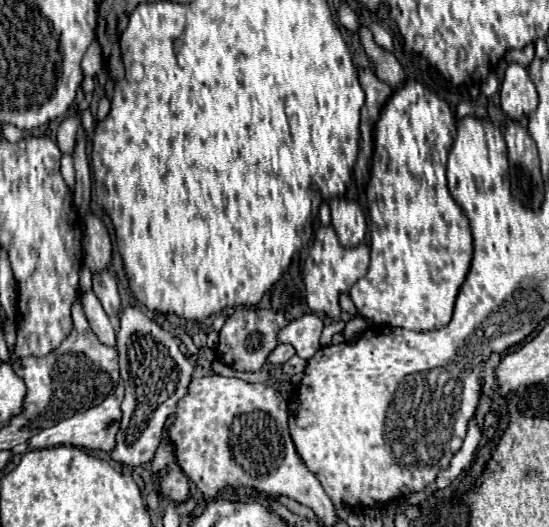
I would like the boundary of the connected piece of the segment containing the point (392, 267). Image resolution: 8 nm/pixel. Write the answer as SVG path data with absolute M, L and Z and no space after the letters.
M406 80L406 84L392 94L376 122L369 182L374 198L368 199L368 212L374 224L370 246L372 262L368 274L350 290L350 298L358 312L376 324L426 332L448 324L452 318L456 292L464 282L472 260L472 234L468 220L460 206L452 200L446 186L446 158L454 140L452 130L454 112L448 103L416 80Z

